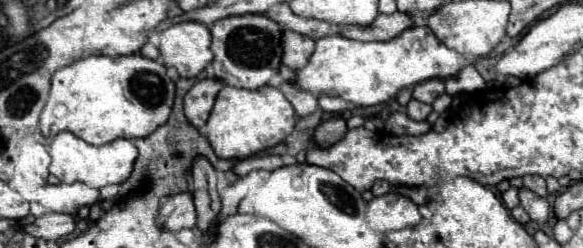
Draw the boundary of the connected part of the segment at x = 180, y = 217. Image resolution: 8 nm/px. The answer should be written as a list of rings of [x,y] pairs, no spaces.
[[[183,191],[179,195],[171,195],[163,205],[157,223],[161,227],[167,227],[169,231],[179,231],[179,229],[193,229],[197,223],[197,213],[195,213],[195,203],[193,203],[193,193]]]

